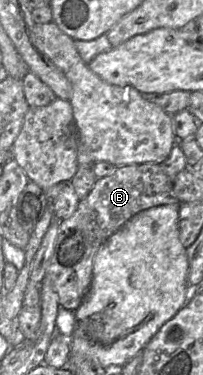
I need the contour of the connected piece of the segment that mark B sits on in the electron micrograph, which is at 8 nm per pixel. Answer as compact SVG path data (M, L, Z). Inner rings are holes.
M144 163L117 167L109 176L96 180L93 189L85 199L79 201L77 210L68 219L59 223L58 234L53 254L45 272L58 294L59 306L63 309L75 311L88 292L92 281L93 261L99 247L115 232L117 232L129 219L137 213L160 205L178 205L173 189L173 182L164 173L160 164Z

